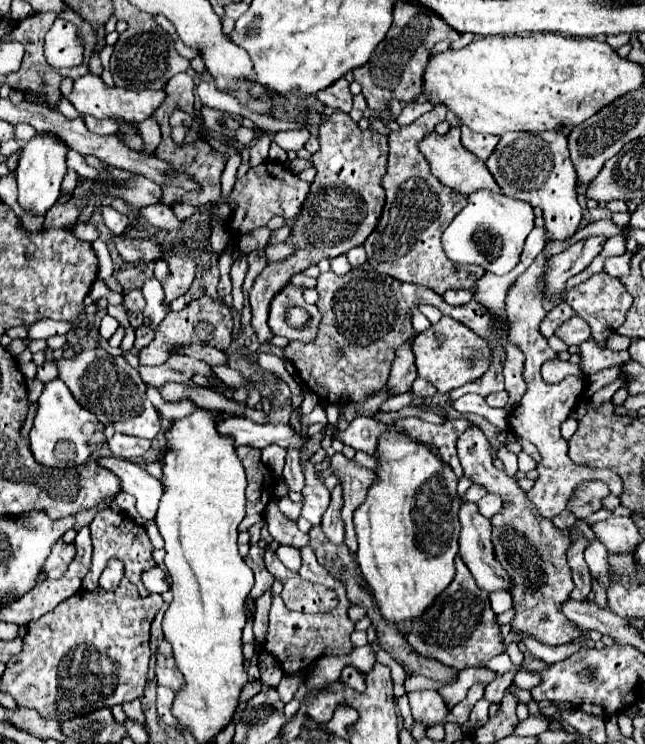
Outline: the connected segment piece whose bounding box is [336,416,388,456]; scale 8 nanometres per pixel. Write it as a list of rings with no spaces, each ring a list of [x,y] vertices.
[[[358,416],[350,422],[350,426],[342,432],[336,432],[336,438],[346,444],[352,446],[354,450],[362,450],[368,456],[376,456],[376,446],[380,436],[388,432],[388,426],[370,418],[370,416]]]

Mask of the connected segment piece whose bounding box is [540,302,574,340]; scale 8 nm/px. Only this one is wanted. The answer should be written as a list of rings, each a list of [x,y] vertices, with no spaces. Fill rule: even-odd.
[[[566,302],[556,304],[556,306],[546,314],[546,318],[542,320],[542,324],[540,324],[540,334],[548,340],[548,338],[554,334],[554,328],[558,328],[560,322],[564,322],[564,320],[568,320],[568,318],[572,318],[572,316],[574,316],[574,314],[572,314],[572,310],[568,308]]]

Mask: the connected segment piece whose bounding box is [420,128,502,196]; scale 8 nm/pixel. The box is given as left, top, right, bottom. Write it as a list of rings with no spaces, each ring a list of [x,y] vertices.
[[[450,128],[450,132],[446,136],[440,136],[436,132],[428,134],[420,142],[420,150],[428,158],[430,168],[432,168],[432,174],[442,184],[446,184],[448,188],[452,188],[454,192],[458,192],[462,196],[470,196],[476,190],[490,190],[490,192],[502,194],[500,186],[496,186],[496,180],[492,178],[492,174],[488,172],[488,168],[484,166],[484,162],[476,160],[476,156],[472,156],[472,152],[464,150],[464,146],[460,144],[460,128]]]

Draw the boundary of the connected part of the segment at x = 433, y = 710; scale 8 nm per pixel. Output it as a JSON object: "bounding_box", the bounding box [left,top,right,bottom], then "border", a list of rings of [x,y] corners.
{"bounding_box":[408,690,448,726],"border":[[[416,690],[408,694],[412,716],[428,726],[442,724],[442,720],[448,714],[448,708],[442,700],[442,696],[436,690]]]}

